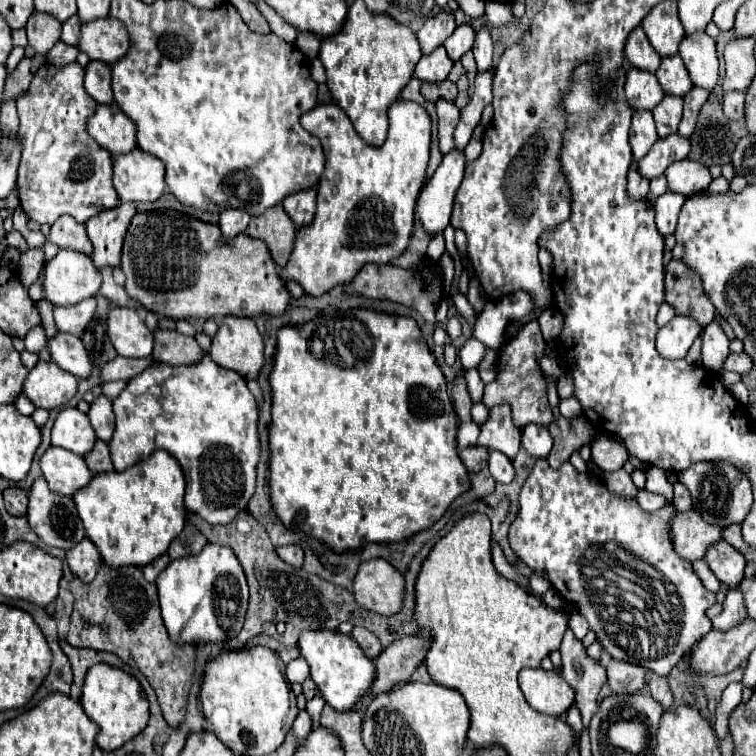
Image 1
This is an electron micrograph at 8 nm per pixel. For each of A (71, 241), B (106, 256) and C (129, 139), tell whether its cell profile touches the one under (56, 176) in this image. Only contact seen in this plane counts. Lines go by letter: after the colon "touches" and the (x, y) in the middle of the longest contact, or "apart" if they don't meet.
A: touches (69, 216)
B: touches (102, 210)
C: touches (93, 137)

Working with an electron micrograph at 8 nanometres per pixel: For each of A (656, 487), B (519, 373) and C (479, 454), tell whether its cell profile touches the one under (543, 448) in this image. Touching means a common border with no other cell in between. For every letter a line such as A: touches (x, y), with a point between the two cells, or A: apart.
A: apart
B: touches (534, 423)
C: apart

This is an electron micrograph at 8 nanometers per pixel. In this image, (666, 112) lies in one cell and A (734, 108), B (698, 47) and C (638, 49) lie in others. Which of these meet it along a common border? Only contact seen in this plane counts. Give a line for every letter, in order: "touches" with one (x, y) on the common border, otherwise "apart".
A: apart
B: apart
C: apart

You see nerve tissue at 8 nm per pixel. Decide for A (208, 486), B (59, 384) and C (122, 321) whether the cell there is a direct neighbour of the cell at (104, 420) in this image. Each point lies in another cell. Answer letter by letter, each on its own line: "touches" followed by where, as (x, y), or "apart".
A: touches (114, 422)
B: apart
C: apart

